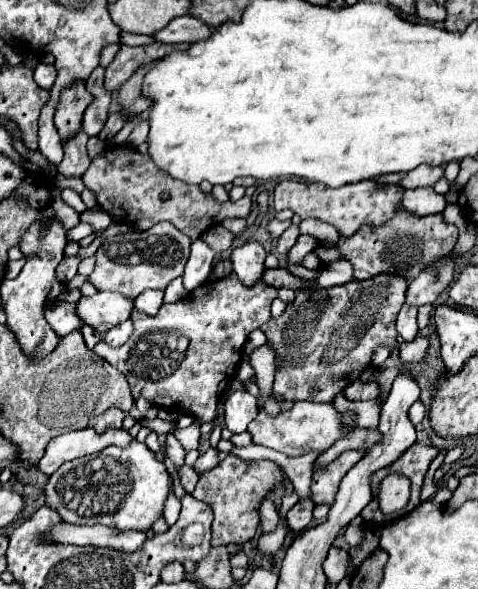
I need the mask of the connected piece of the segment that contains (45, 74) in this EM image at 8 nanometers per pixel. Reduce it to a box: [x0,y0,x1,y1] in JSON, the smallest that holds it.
[33,63,57,91]

